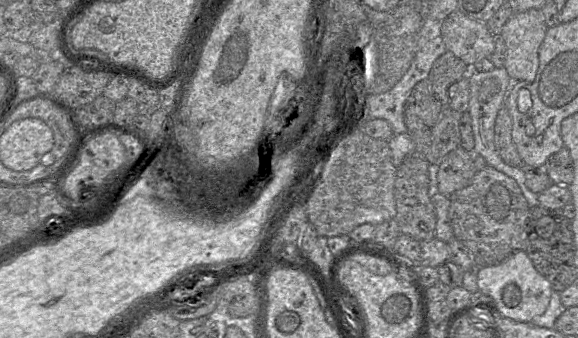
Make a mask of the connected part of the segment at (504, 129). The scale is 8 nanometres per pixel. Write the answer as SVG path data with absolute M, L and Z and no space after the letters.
M505 105L501 107L495 120L494 144L506 164L523 168L523 161L512 140L512 118Z

